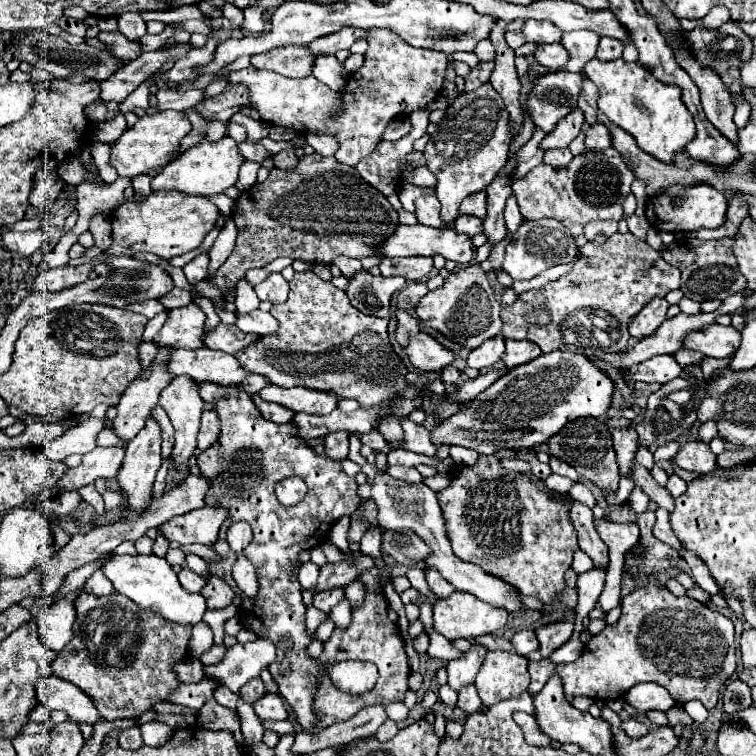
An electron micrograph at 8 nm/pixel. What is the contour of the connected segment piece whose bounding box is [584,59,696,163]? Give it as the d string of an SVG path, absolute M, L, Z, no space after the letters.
M592 59L584 67L584 75L598 87L598 109L602 109L612 123L628 131L644 153L662 163L672 163L674 155L694 139L694 121L680 99L682 93L678 93L678 87L662 85L652 73L646 73L646 67L640 63L626 63L624 59L602 63Z

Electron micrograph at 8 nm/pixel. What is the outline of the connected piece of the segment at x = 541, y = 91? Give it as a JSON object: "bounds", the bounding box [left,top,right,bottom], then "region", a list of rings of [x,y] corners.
{"bounds":[526,71,582,133],"region":[[[556,71],[534,81],[526,107],[538,129],[550,133],[550,129],[554,129],[554,125],[566,117],[566,113],[574,111],[582,79],[582,73]]]}

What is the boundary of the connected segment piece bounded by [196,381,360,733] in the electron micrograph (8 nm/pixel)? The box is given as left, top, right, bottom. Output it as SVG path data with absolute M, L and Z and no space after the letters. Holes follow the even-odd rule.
M206 381L196 383L196 387L200 397L214 405L220 419L220 435L214 447L206 449L214 451L214 457L208 455L202 459L200 453L196 459L200 473L210 481L206 505L228 511L228 517L220 527L218 541L212 545L220 559L208 561L208 573L222 577L236 591L236 581L232 579L236 553L226 543L226 531L234 521L248 521L254 539L244 549L244 557L256 567L258 595L254 599L242 599L238 619L242 627L252 629L260 639L274 643L276 659L268 665L268 671L272 673L280 695L296 713L302 729L314 733L314 685L318 685L318 673L322 673L322 669L318 669L316 659L306 657L310 637L306 637L306 607L302 605L302 587L296 573L300 565L298 553L318 547L322 539L328 541L334 521L356 511L360 501L356 493L358 485L342 471L340 463L316 455L314 449L298 437L298 427L294 421L278 425L264 419L238 385L216 385ZM288 477L300 477L308 487L306 497L294 507L284 507L274 495L274 485ZM280 649L286 649L286 653L280 655Z

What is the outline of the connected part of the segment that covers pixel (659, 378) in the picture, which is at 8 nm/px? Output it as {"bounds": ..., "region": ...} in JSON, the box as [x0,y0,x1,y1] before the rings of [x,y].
{"bounds":[626,355,682,383],"region":[[[672,355],[650,357],[638,365],[628,367],[626,381],[644,381],[644,383],[666,383],[678,377],[682,367],[674,361]]]}

